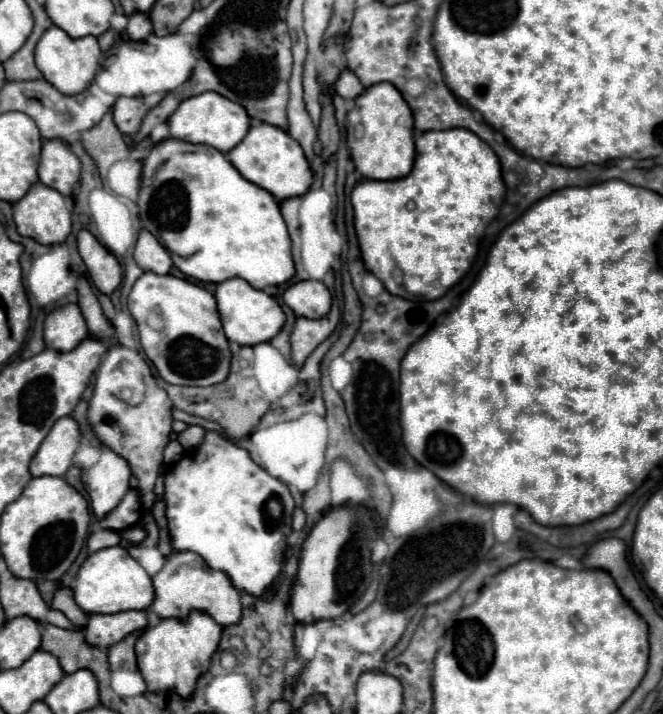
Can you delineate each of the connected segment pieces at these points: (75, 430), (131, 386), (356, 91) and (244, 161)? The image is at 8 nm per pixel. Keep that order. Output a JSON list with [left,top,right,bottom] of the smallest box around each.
[[32,416,82,476],[88,344,172,510],[336,70,364,100],[228,122,314,202]]

